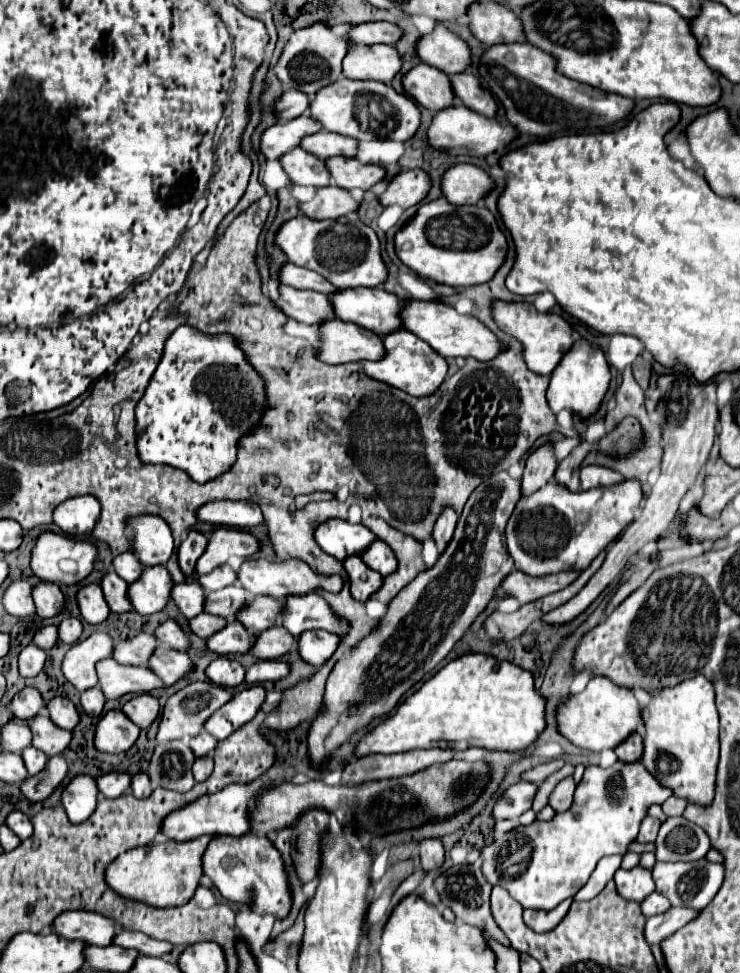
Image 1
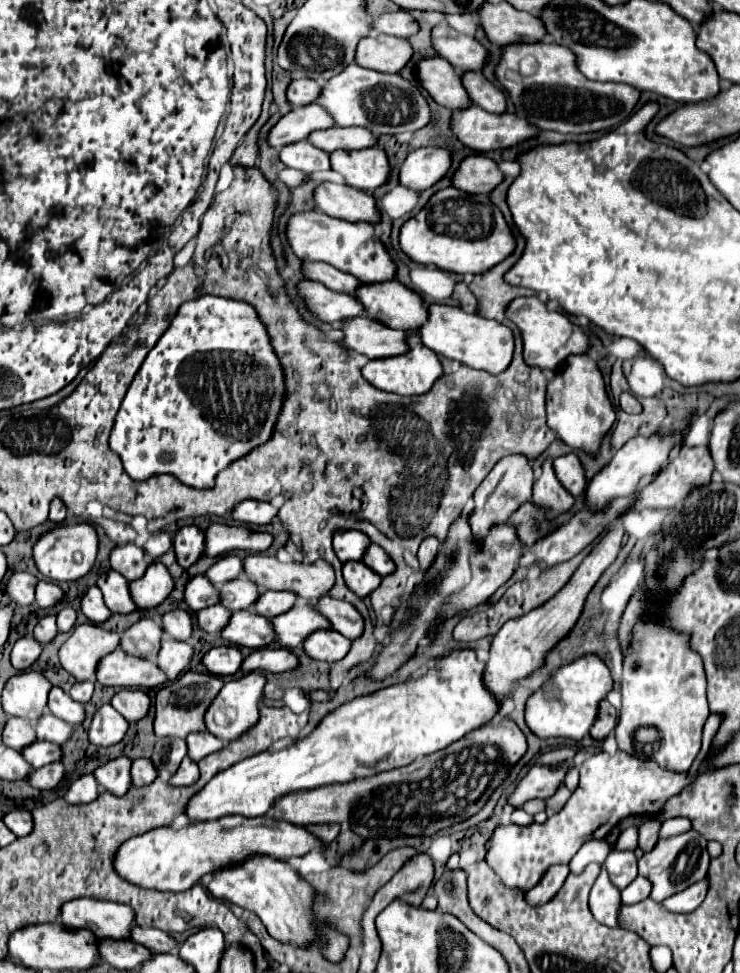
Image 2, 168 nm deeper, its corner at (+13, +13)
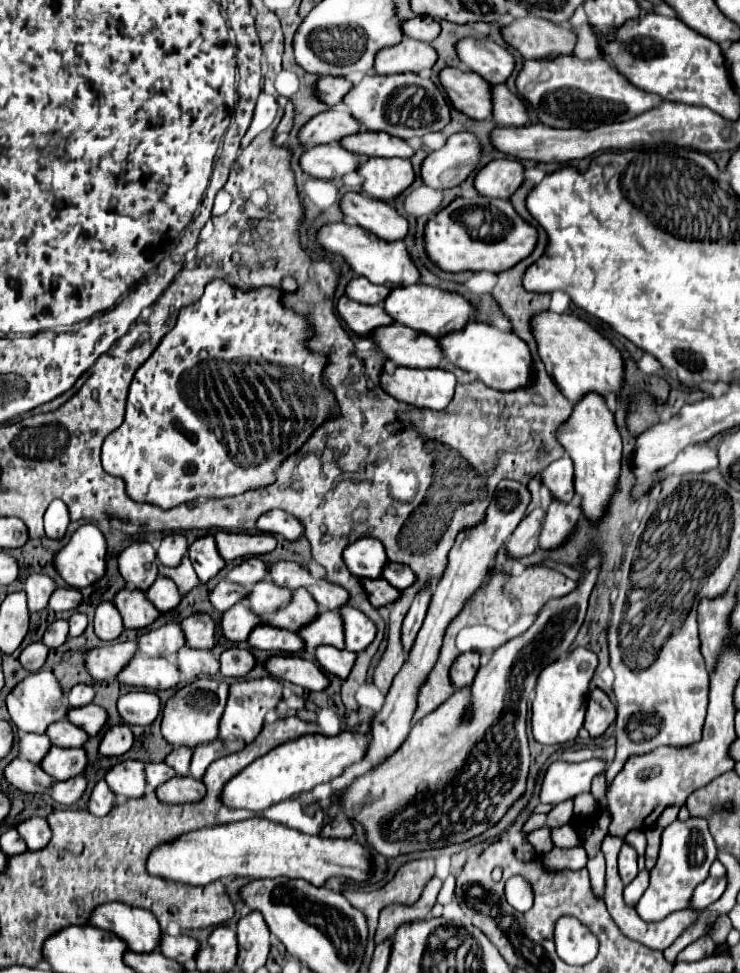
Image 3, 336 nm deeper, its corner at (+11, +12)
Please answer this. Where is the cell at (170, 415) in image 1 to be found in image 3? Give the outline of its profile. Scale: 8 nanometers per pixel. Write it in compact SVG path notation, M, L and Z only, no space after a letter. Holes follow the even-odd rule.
M285 277L279 287L265 285L265 287L257 287L251 291L241 291L223 279L213 279L205 287L205 293L197 303L187 305L179 311L175 327L161 339L159 347L153 351L149 361L145 361L145 365L133 377L129 397L127 397L127 413L125 413L123 425L119 429L115 429L103 443L103 453L101 453L103 469L109 475L121 477L125 481L125 493L129 499L133 499L137 503L149 503L159 509L171 509L181 503L191 503L197 497L223 499L223 497L231 497L231 495L241 495L245 491L263 489L265 485L275 483L281 463L289 455L297 453L303 447L303 443L307 443L307 439L315 433L317 427L321 427L325 421L331 421L337 417L339 407L337 407L335 393L325 389L325 385L323 385L323 371L329 361L327 353L319 353L319 351L313 351L311 347L307 347L309 337L313 337L313 323L307 317L299 315L295 309L281 303L285 293L295 293L295 291L297 291L297 281L293 277Z

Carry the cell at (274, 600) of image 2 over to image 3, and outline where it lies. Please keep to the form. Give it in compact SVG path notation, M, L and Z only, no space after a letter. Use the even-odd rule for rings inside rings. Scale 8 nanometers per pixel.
M295 589L293 591L293 603L281 607L281 611L271 615L269 623L273 627L281 627L281 629L289 629L289 631L297 633L305 625L313 623L319 613L321 613L321 609L319 609L317 601L313 601L311 593L305 589Z

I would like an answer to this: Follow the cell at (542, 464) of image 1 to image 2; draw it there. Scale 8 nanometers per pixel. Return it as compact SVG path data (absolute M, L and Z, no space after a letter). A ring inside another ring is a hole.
M513 454L513 456L505 456L501 458L495 468L487 474L487 478L481 482L481 486L475 490L475 512L471 516L471 528L473 528L473 536L485 536L487 528L491 524L505 524L511 516L511 512L515 512L515 508L519 508L519 504L527 502L532 497L533 484L535 476L533 476L533 468L527 456L523 454Z

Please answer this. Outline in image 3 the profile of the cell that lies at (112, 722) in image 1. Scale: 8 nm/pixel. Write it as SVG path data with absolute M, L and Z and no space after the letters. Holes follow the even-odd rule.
M115 725L105 733L99 745L99 753L105 757L121 757L131 749L131 745L133 745L131 729L127 725Z

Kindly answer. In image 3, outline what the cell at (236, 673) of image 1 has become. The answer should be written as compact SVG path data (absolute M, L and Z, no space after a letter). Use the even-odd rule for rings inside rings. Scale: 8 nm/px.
M227 649L221 653L221 675L225 677L245 677L255 667L255 657L247 649Z

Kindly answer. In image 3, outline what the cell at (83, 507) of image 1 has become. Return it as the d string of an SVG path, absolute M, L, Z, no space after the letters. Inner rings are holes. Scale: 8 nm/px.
M55 499L45 511L45 533L49 539L63 539L69 527L69 511L61 499Z

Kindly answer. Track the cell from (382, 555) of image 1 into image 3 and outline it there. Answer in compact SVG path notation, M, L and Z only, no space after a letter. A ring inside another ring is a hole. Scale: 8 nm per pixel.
M389 563L385 565L385 573L383 573L383 579L387 579L393 587L397 587L399 591L405 591L407 587L411 587L415 583L415 573L407 567L407 565L401 565L401 563Z

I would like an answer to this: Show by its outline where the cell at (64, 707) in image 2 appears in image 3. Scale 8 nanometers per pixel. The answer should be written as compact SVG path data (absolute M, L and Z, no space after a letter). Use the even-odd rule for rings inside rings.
M93 703L85 705L81 709L69 709L69 721L75 725L81 725L91 737L97 735L105 727L107 719L109 719L107 711Z

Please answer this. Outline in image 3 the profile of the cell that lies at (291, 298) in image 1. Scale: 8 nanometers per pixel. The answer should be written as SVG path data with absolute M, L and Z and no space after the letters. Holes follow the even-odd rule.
M349 297L339 299L339 315L345 319L349 329L353 329L357 335L369 335L371 331L393 325L393 317L389 317L383 309L383 305L361 305L357 301L351 301Z

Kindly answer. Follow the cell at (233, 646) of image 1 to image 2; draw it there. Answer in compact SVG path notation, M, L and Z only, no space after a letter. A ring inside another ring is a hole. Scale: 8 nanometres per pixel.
M249 610L233 612L227 626L221 630L221 636L237 646L247 648L265 648L271 644L271 622Z

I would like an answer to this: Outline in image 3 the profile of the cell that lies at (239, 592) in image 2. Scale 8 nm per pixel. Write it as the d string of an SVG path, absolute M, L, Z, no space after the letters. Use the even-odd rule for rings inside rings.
M259 581L257 585L251 587L249 597L245 599L247 605L255 613L261 615L273 615L275 611L281 609L281 605L287 605L291 601L291 591L277 587L273 581Z

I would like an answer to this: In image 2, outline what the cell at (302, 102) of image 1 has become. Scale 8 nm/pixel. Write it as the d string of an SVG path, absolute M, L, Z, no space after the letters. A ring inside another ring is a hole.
M297 78L297 80L291 80L291 84L287 86L287 102L291 106L303 106L313 102L319 96L319 92L321 88L313 80Z

